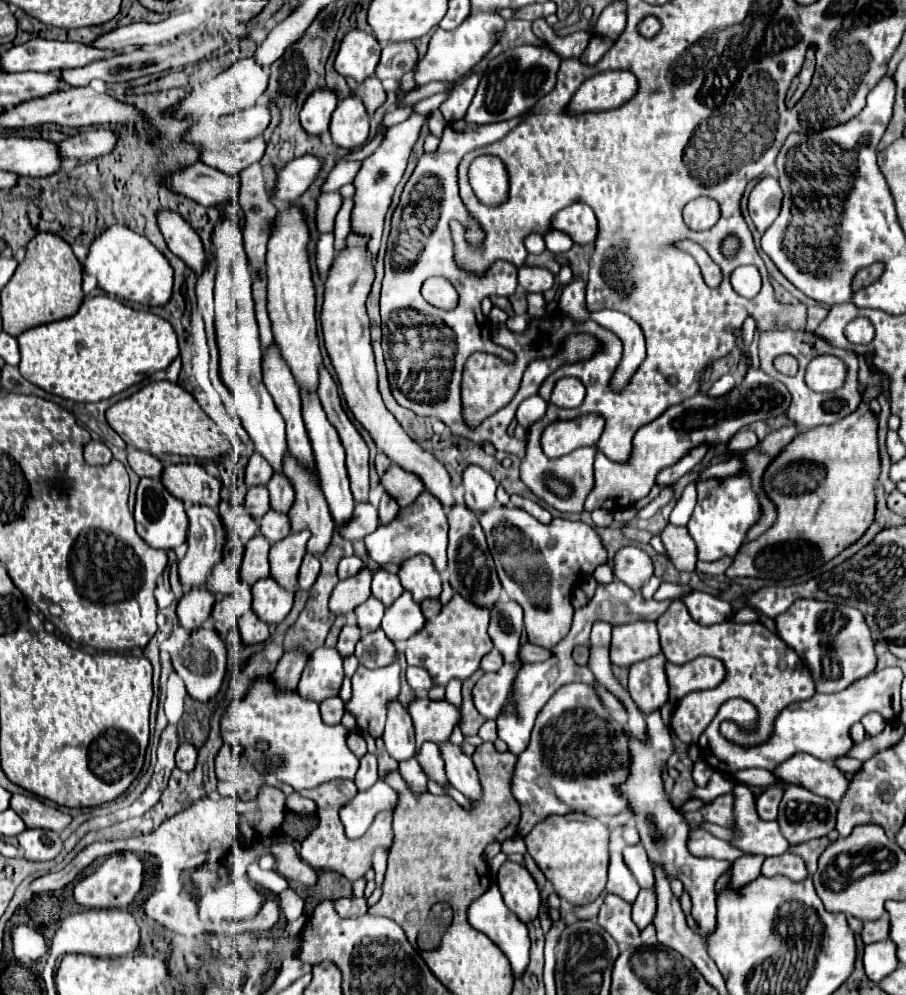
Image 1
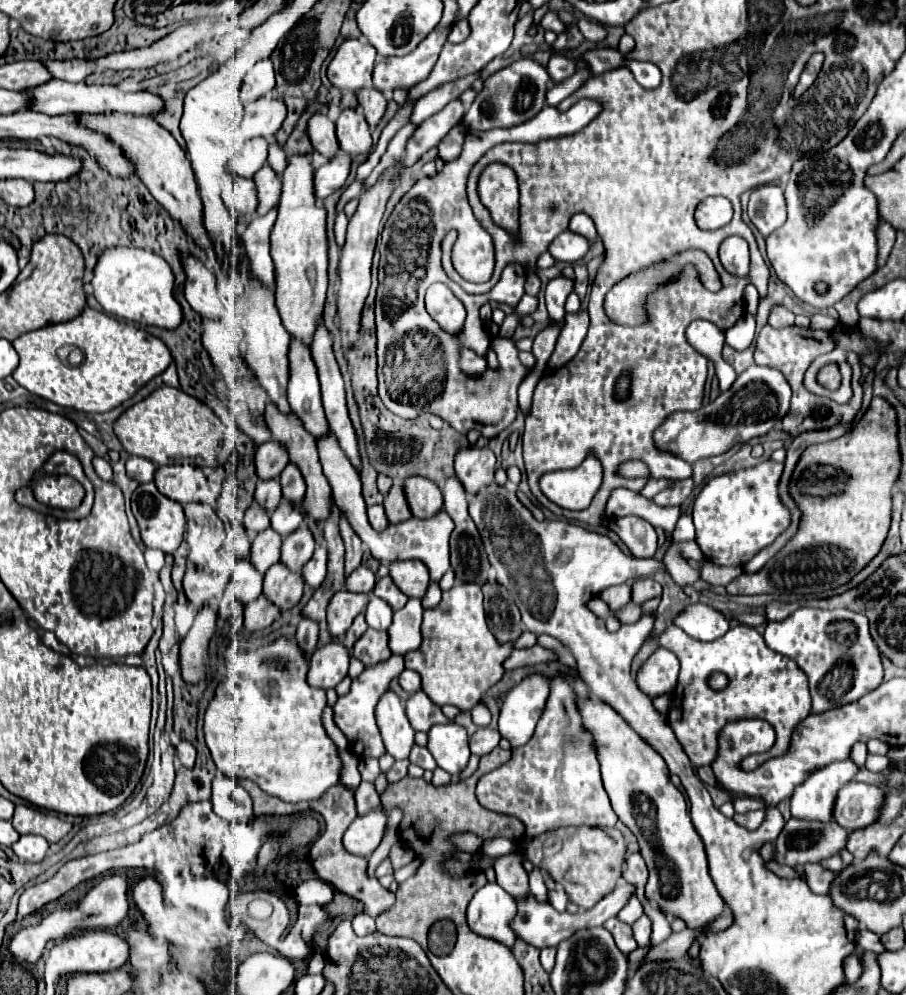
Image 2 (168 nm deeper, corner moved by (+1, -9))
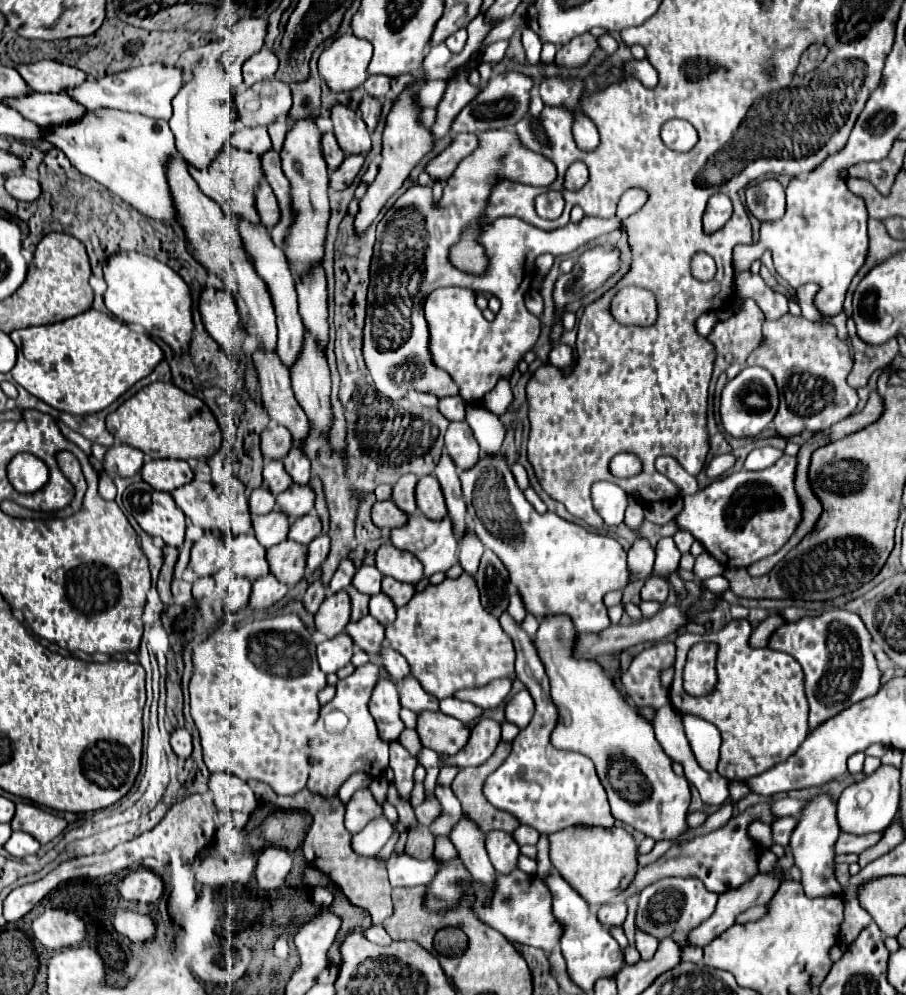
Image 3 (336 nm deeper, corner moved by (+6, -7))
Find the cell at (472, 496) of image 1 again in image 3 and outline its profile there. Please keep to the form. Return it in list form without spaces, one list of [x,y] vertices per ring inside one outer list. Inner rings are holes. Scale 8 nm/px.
[[[451,422],[445,434],[445,450],[455,466],[465,470],[479,458],[479,444],[467,422]]]

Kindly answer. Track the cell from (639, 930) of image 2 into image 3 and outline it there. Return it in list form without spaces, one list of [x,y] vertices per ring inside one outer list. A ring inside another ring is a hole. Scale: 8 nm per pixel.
[[[637,930],[635,942],[637,942],[637,950],[639,950],[639,954],[641,954],[641,960],[651,960],[651,958],[655,956],[655,950],[657,950],[657,946],[659,946],[657,940],[653,940],[653,938],[649,938],[647,934],[641,934],[641,932]]]

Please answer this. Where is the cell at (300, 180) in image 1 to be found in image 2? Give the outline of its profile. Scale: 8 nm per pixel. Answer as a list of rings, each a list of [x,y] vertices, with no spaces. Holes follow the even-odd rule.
[[[340,154],[314,170],[314,194],[318,200],[328,198],[334,190],[344,186],[350,172],[350,162],[352,158],[348,154]]]

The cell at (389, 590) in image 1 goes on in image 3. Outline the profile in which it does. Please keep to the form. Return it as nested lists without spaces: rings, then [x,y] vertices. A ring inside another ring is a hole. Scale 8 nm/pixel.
[[[385,576],[385,578],[383,578],[383,592],[385,592],[385,594],[389,594],[389,598],[393,598],[393,602],[395,602],[395,606],[397,606],[397,608],[405,606],[405,604],[413,598],[415,588],[417,588],[415,584],[399,582],[399,580],[389,578],[389,576]]]

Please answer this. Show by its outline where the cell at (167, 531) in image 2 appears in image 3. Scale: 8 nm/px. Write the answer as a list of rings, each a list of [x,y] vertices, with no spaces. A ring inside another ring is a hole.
[[[139,480],[127,486],[123,492],[123,506],[127,512],[133,512],[133,518],[139,522],[139,526],[149,534],[149,536],[159,536],[167,546],[181,548],[183,538],[185,538],[185,514],[177,508],[169,492],[159,492],[151,488],[147,482]]]

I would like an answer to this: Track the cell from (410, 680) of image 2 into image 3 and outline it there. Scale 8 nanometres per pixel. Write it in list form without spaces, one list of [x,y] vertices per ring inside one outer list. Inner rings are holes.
[[[385,644],[381,646],[381,660],[383,660],[383,668],[389,672],[391,680],[395,682],[401,682],[411,672],[407,660],[391,646],[385,646]]]

